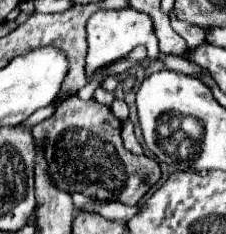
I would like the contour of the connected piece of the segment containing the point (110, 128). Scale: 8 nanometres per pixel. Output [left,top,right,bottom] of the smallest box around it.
[33,97,161,205]

